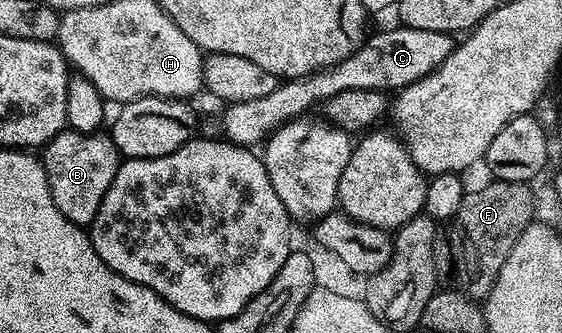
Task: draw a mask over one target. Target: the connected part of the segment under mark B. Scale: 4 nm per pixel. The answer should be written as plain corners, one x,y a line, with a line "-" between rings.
66,130
44,145
43,163
53,204
72,224
92,225
123,157
108,135

